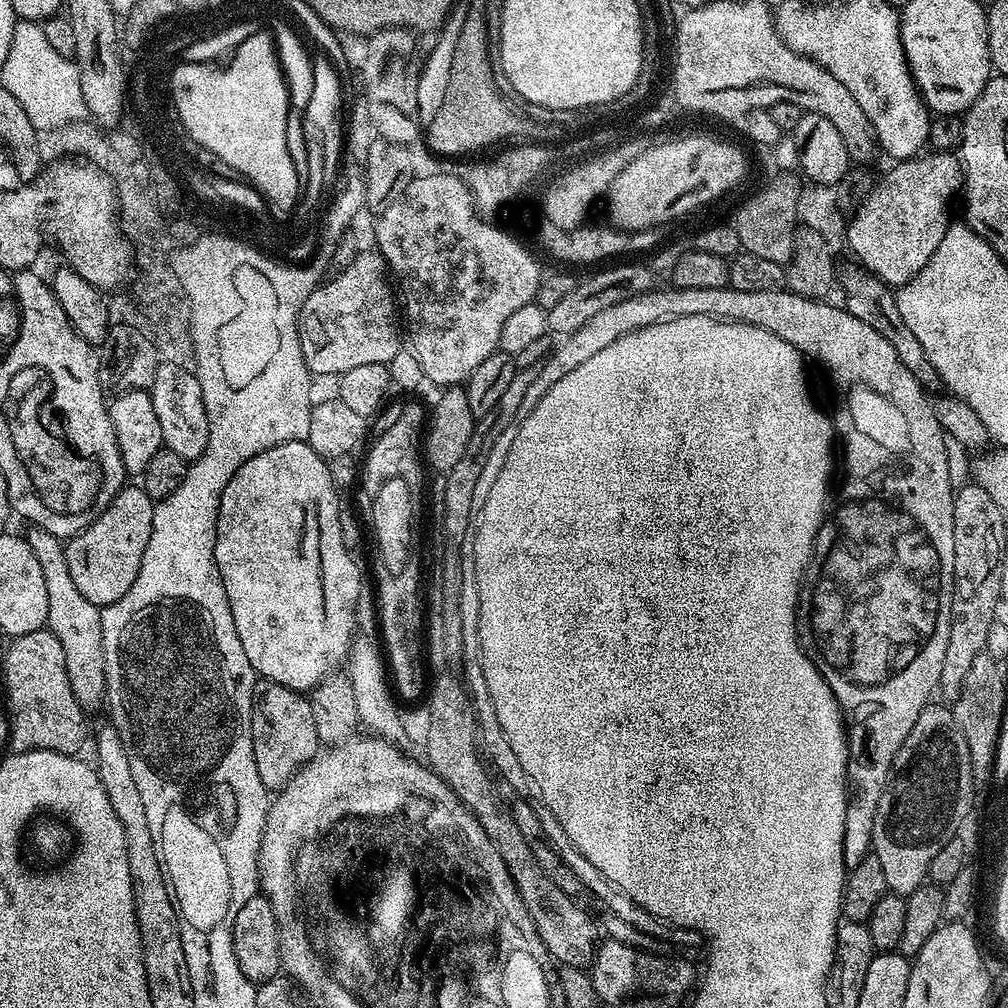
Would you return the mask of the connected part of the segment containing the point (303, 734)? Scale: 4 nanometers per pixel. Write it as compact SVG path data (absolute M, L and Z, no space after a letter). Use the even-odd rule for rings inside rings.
M257 679L252 698L252 741L258 778L262 778L265 788L269 790L283 788L288 779L303 764L313 760L322 748L314 726L311 699L281 684Z

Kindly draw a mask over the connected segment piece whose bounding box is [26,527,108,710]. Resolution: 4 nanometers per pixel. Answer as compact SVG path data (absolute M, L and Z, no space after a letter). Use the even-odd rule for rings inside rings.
M33 527L32 533L27 533L26 539L30 550L34 550L34 558L38 558L38 566L42 566L42 579L46 581L46 602L48 603L49 632L62 642L62 650L66 650L66 674L70 674L70 686L74 690L74 698L85 709L91 710L95 704L103 705L106 700L108 687L106 686L106 662L104 661L104 647L102 646L102 618L100 608L92 602L86 602L86 597L80 593L78 586L74 586L74 578L70 578L70 566L66 566L65 545L61 537L50 534L46 530Z

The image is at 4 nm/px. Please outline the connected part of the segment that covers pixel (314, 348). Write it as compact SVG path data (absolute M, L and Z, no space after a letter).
M361 251L358 258L350 266L335 273L336 276L332 280L330 278L317 285L317 288L303 303L297 324L303 358L313 375L333 374L333 376L339 376L346 370L366 366L367 363L387 364L402 347L396 318L398 304L397 301L396 304L394 302L396 296L390 281L388 267L380 253L371 251Z

